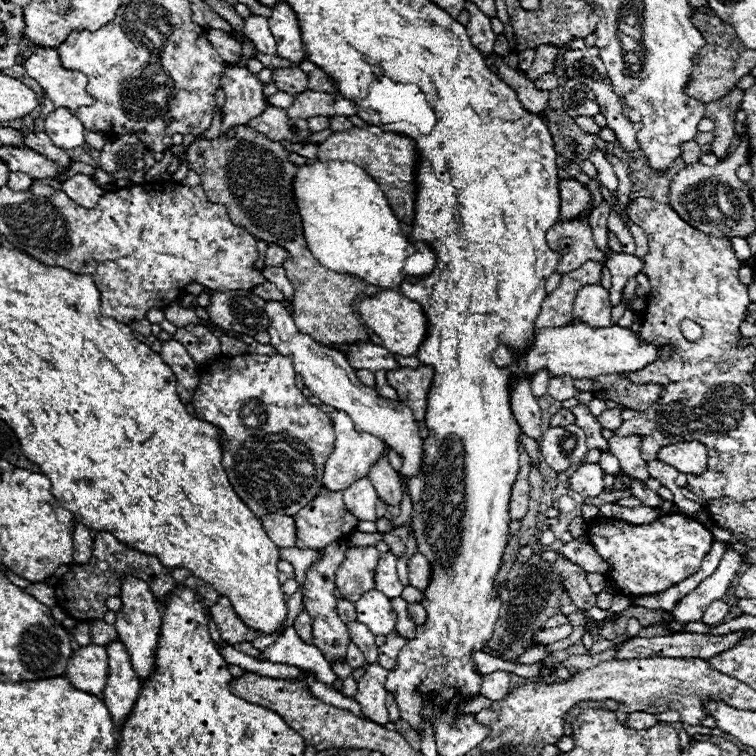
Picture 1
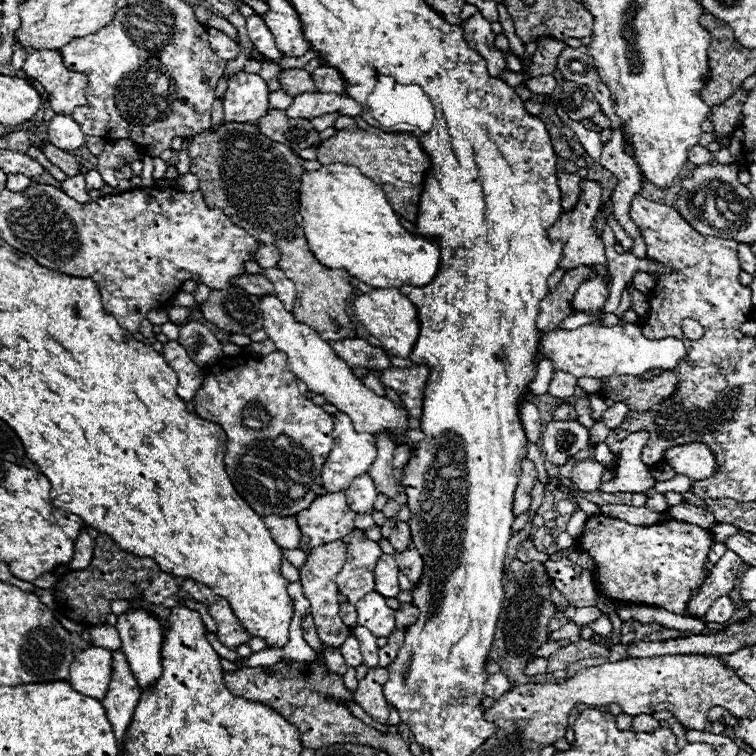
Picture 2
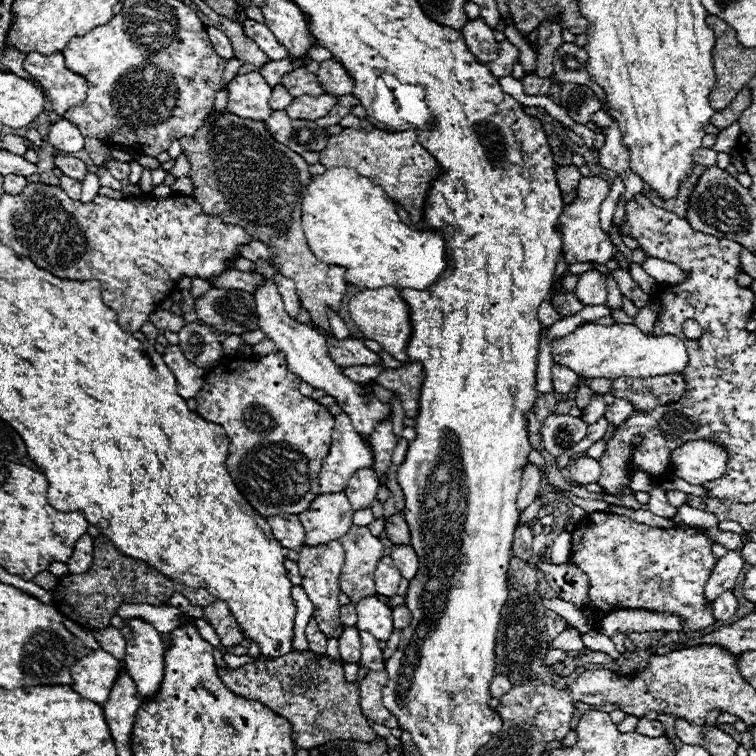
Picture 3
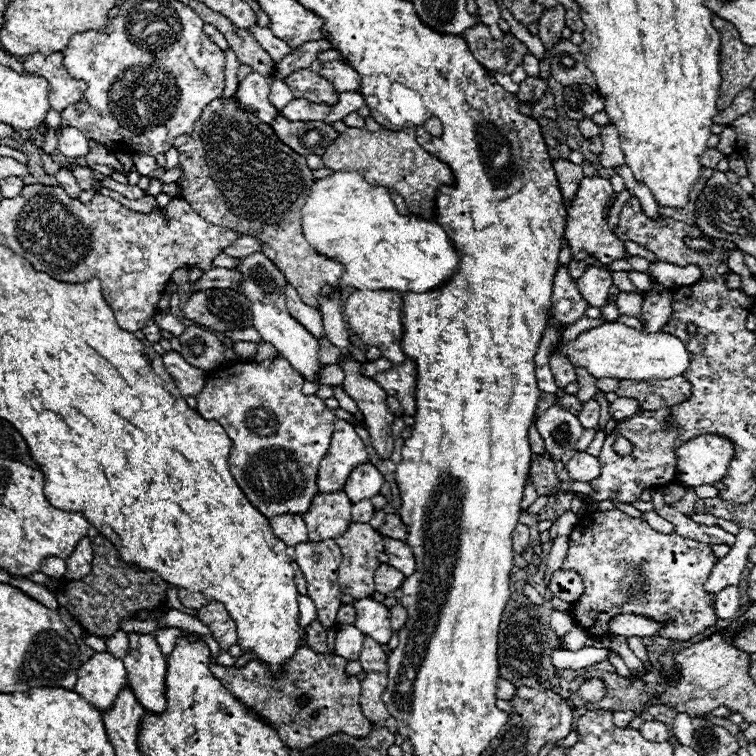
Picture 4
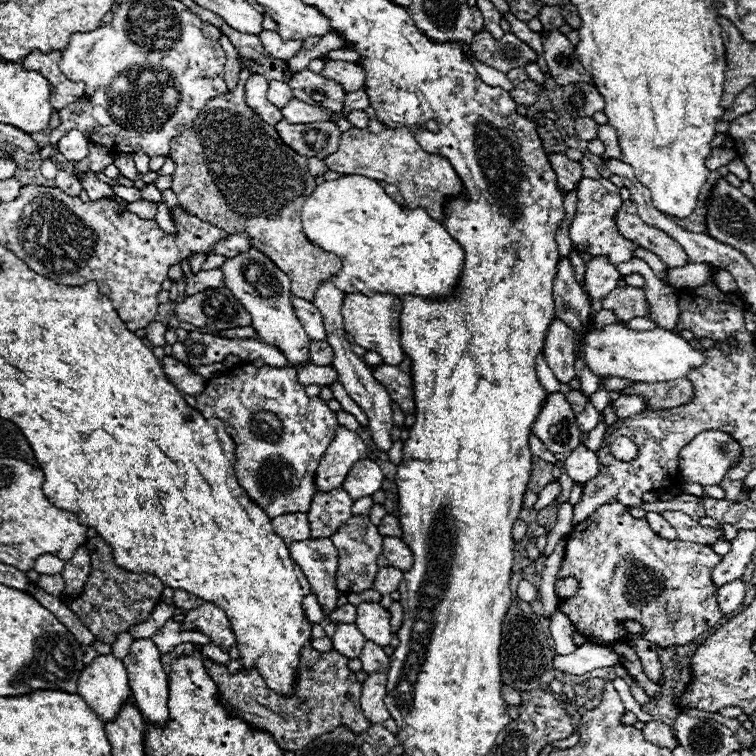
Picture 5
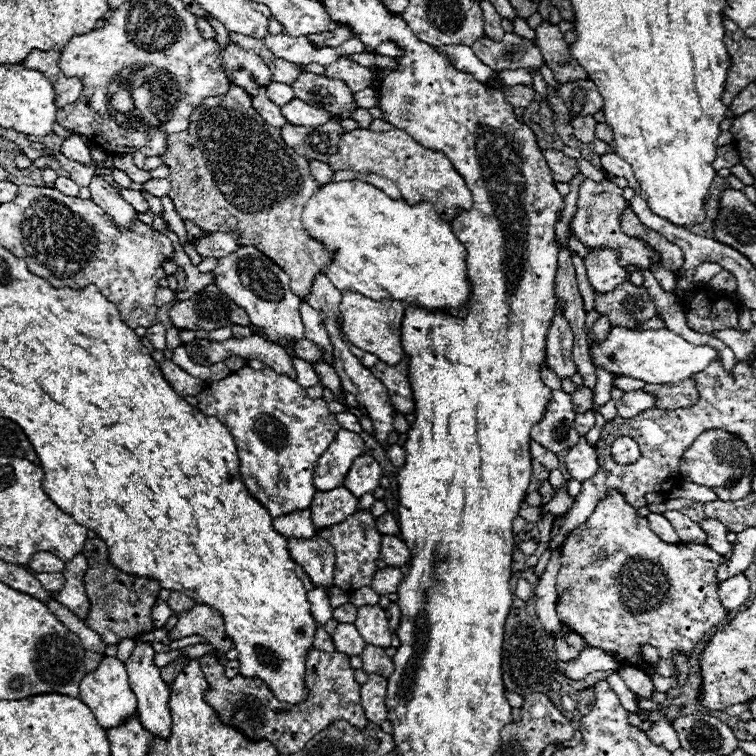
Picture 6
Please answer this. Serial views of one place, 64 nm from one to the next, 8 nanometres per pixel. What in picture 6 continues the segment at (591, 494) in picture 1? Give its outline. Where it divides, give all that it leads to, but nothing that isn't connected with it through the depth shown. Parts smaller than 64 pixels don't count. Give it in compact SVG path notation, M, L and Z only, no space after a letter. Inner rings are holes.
M584 436L566 454L566 468L568 468L568 474L578 482L582 482L598 472L596 450L586 442Z

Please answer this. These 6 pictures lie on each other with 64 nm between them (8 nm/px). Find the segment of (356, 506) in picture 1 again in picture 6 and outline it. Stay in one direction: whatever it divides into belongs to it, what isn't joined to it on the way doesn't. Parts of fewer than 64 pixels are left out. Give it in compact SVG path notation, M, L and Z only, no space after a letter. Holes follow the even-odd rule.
M362 454L354 460L343 486L352 492L354 498L360 498L364 494L372 494L380 486L380 478L382 478L382 470L378 462L372 456Z

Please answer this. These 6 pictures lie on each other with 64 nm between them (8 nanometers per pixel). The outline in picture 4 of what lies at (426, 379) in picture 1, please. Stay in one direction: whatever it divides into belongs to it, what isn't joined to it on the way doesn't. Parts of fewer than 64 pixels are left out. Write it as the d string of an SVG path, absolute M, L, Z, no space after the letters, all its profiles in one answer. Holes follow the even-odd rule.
M406 358L402 364L376 374L374 380L386 394L398 398L402 412L406 416L414 416L416 414L416 376L418 376L416 362Z

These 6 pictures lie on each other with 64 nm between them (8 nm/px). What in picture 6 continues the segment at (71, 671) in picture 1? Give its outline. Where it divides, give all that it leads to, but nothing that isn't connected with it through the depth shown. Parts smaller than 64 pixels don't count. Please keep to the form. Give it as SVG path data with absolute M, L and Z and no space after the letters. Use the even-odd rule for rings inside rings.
M104 656L102 662L98 664L98 668L94 672L88 672L82 678L80 698L82 698L82 702L88 704L88 708L94 712L94 716L98 718L98 724L102 724L104 730L118 726L130 714L136 712L136 696L130 690L128 672L124 668L124 662L120 662L118 658L112 658L112 656Z

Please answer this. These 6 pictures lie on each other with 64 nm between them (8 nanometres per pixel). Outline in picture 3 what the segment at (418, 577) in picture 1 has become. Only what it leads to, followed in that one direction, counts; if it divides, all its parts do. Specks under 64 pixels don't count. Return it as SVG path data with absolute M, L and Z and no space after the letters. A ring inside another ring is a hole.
M392 546L390 558L394 560L396 568L402 572L402 576L406 580L412 580L416 576L420 562L418 562L418 556L412 546Z

